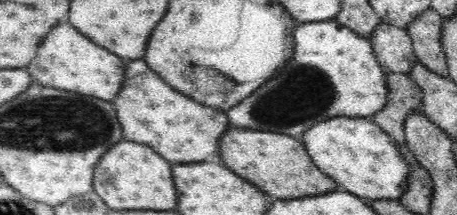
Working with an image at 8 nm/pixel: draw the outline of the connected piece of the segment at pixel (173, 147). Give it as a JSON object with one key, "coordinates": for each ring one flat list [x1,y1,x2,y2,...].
{"coordinates":[[143,59,127,60,120,93,112,100,123,139,150,146,169,163,218,161,219,137,231,127,228,113,195,102,167,86,159,76]]}

